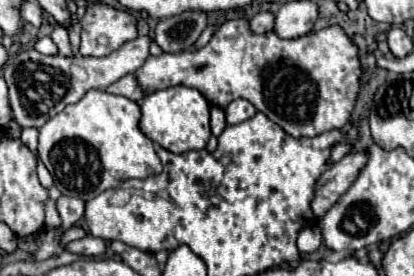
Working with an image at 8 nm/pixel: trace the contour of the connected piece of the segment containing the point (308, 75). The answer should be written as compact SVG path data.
M232 19L220 25L208 45L196 51L180 51L180 53L162 53L158 57L150 55L146 63L138 69L136 75L138 87L144 95L154 91L186 85L198 89L210 105L224 109L230 101L242 97L250 101L260 113L278 123L292 137L314 137L324 131L342 129L348 123L350 111L354 107L356 91L360 85L360 53L358 47L350 41L350 37L338 27L330 25L320 31L310 31L296 39L282 39L274 31L264 35L256 35L250 29L248 19Z

